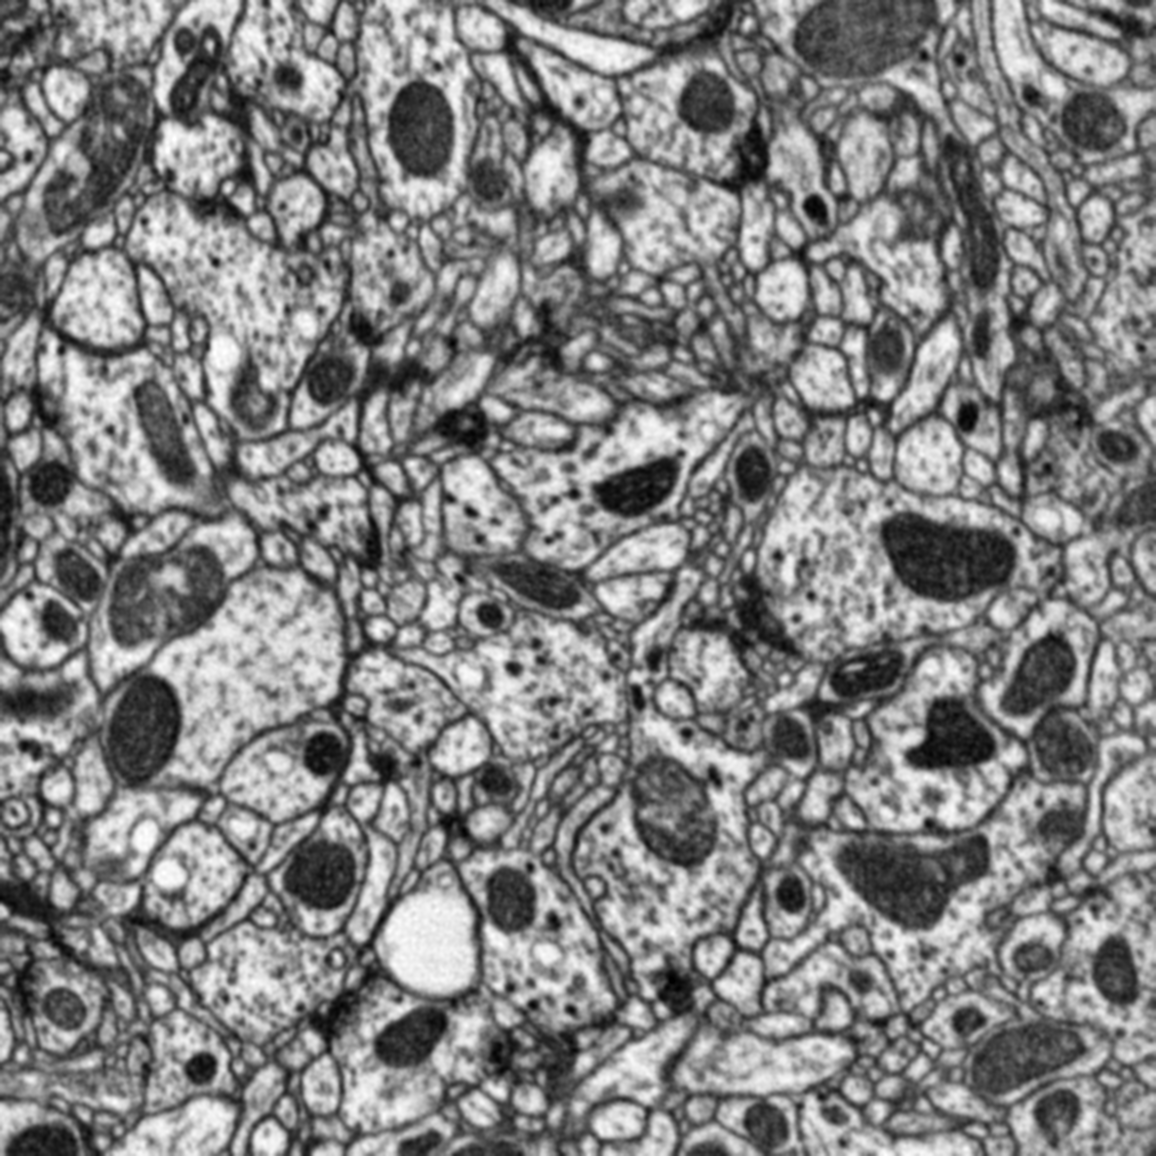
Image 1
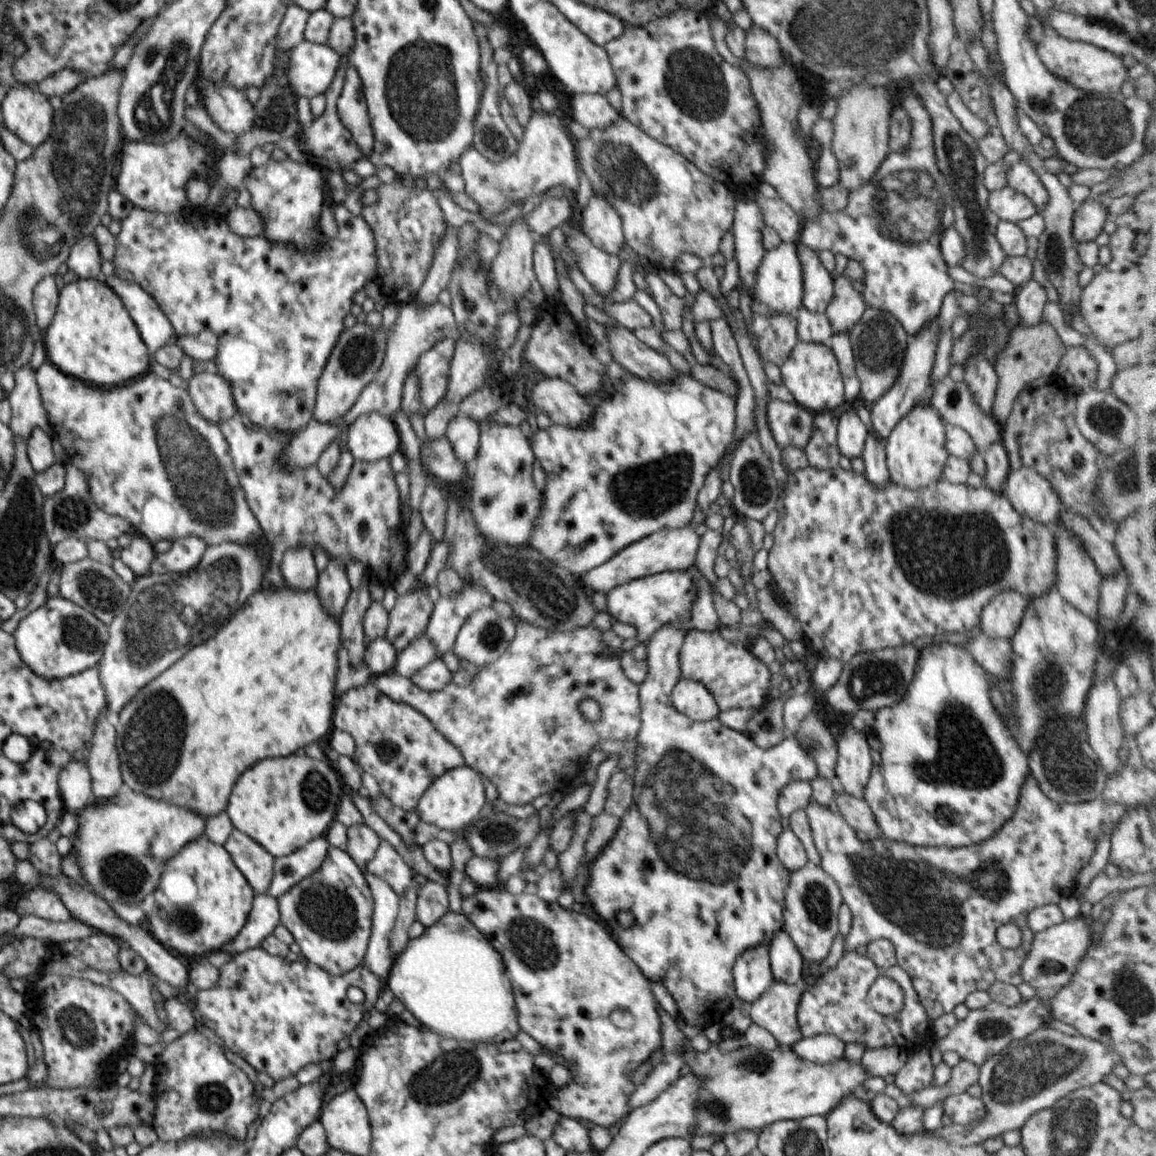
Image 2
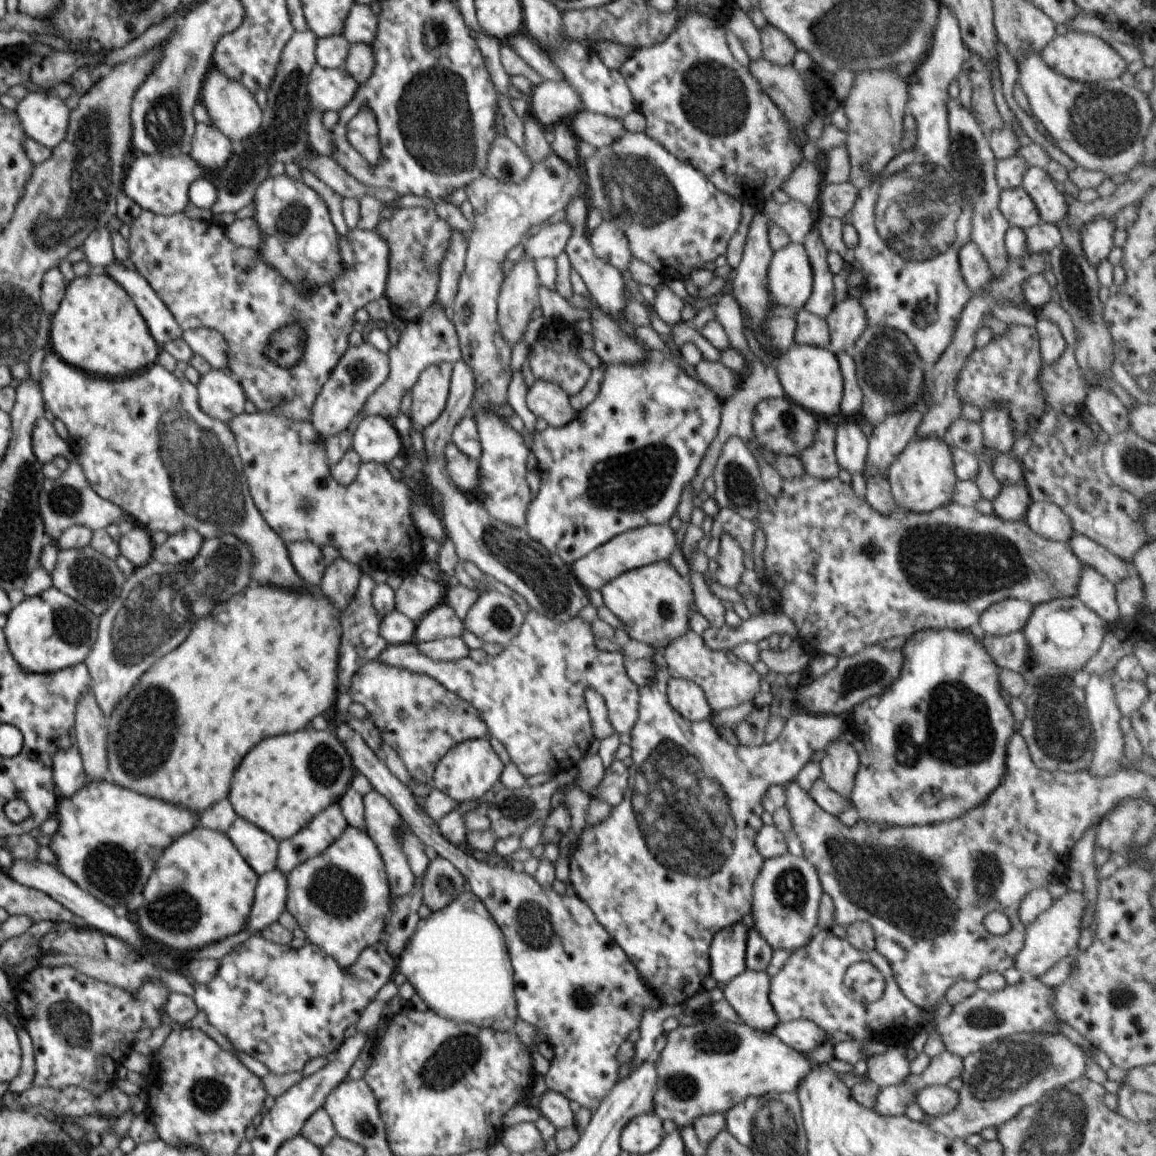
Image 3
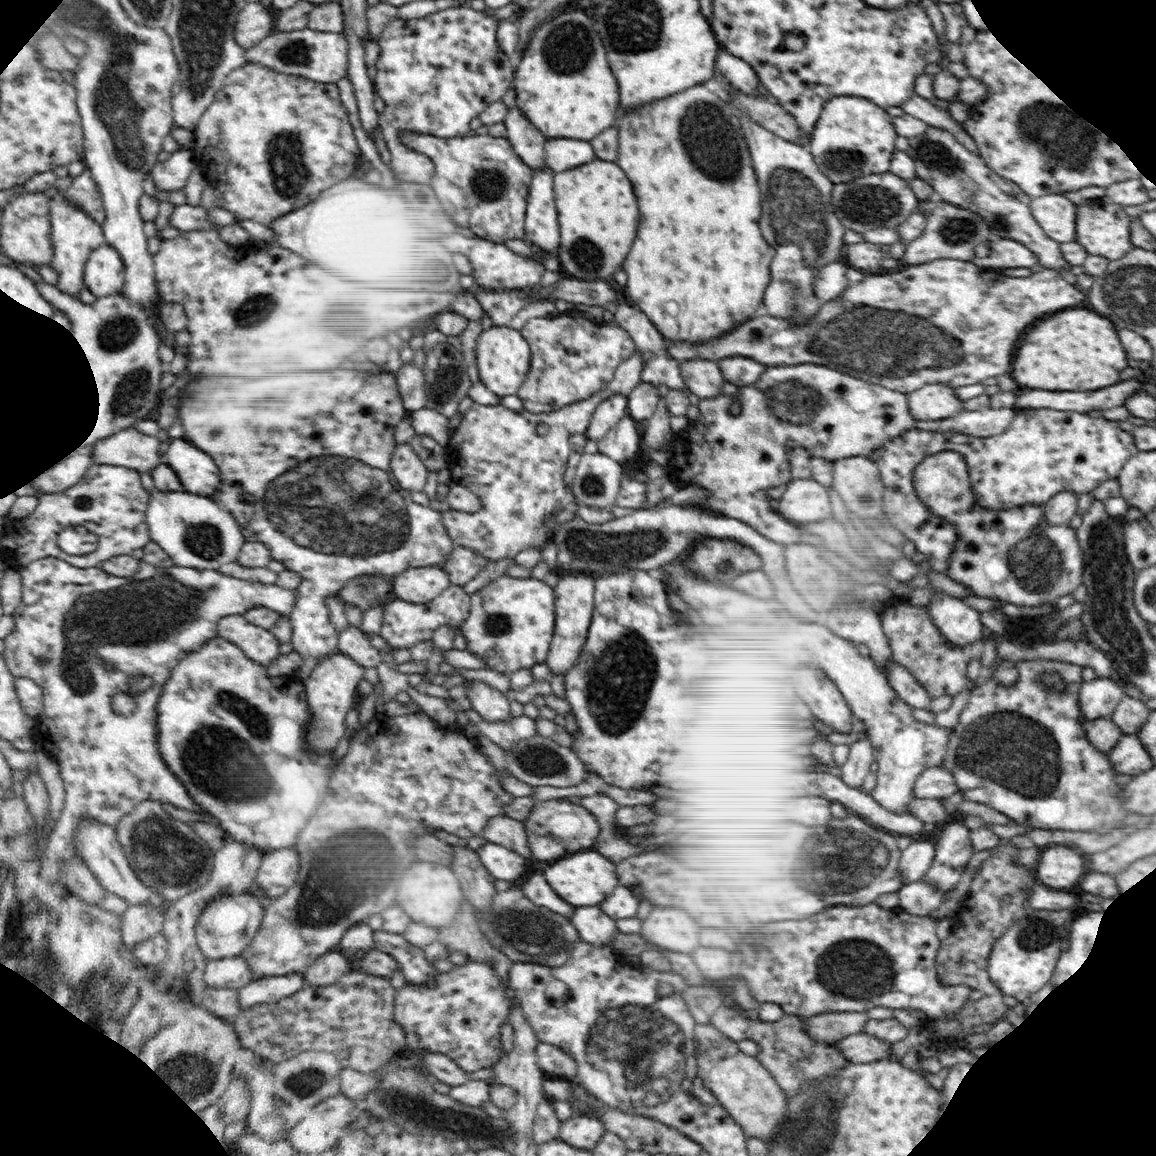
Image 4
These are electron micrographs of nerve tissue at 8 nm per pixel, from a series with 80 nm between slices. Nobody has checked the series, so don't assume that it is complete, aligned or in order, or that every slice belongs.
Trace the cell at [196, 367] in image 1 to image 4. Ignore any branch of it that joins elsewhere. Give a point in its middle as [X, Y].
[934, 402]

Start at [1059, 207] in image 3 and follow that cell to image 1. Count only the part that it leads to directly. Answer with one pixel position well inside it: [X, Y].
[1017, 175]

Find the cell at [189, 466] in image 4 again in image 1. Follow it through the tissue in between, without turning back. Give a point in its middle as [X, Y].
[712, 953]

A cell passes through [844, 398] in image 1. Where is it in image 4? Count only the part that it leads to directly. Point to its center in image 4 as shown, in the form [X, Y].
[583, 879]

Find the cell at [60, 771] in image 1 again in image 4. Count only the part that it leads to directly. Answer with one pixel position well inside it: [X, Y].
[741, 75]

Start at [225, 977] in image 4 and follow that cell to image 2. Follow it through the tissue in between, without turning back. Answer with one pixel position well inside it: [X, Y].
[1078, 579]

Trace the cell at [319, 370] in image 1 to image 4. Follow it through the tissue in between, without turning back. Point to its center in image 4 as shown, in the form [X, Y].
[856, 480]

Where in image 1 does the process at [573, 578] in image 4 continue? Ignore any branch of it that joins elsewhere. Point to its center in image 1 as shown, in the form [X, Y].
[661, 548]

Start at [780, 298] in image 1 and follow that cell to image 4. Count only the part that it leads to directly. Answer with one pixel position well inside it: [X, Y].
[670, 930]

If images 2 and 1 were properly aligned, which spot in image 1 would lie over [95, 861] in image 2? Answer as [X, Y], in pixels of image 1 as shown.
[84, 855]

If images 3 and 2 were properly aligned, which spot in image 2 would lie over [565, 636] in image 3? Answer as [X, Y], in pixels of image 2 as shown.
[564, 650]

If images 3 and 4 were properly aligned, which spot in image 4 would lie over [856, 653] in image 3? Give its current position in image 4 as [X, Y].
[343, 735]

